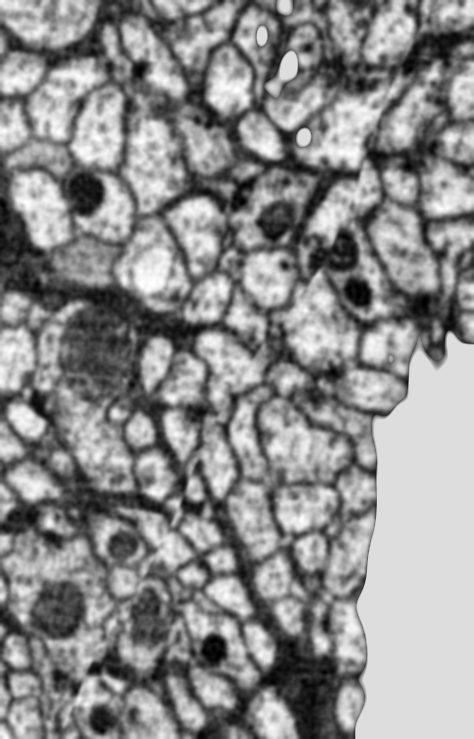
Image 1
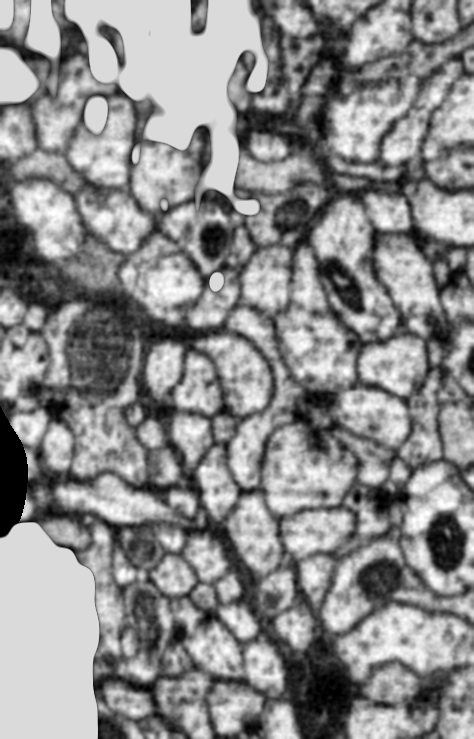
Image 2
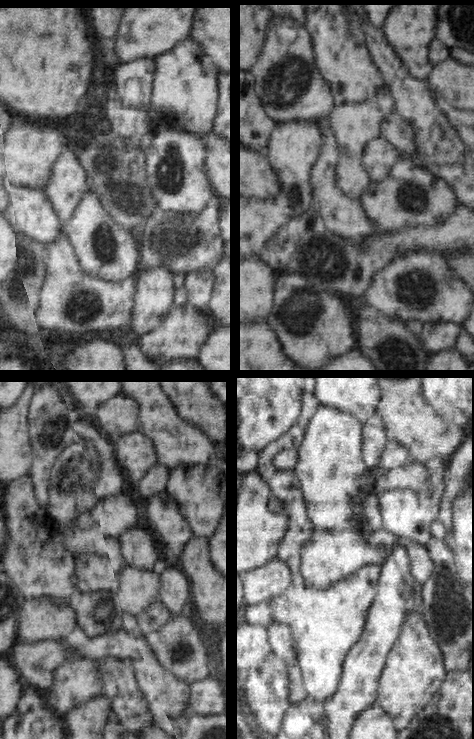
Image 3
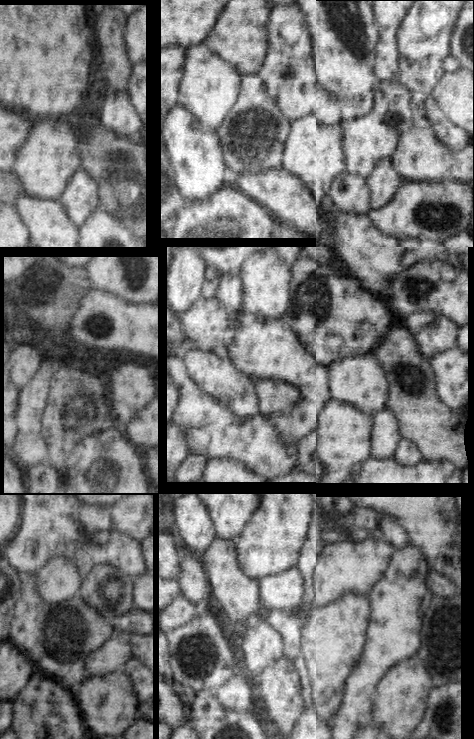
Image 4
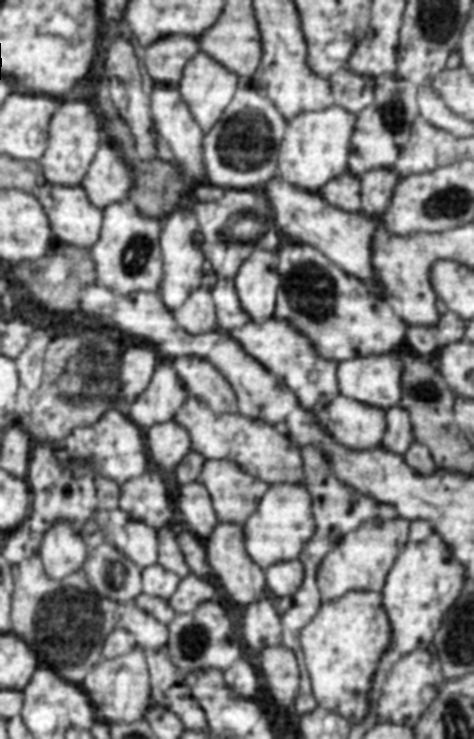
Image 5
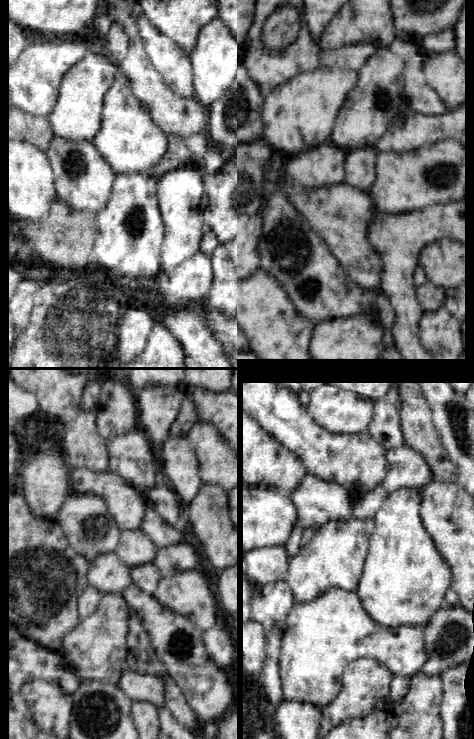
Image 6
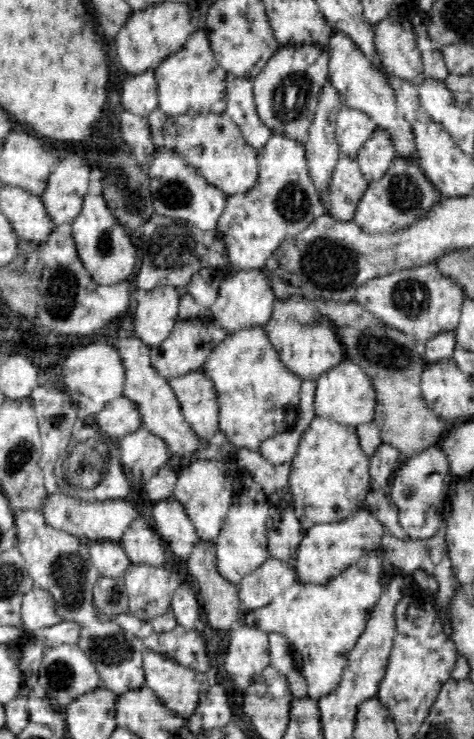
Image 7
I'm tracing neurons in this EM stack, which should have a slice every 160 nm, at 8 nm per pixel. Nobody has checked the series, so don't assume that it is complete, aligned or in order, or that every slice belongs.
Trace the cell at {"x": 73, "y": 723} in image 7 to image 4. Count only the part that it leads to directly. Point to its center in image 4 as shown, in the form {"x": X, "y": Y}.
{"x": 111, "y": 705}

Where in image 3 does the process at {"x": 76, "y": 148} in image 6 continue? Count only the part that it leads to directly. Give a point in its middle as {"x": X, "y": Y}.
{"x": 31, "y": 211}

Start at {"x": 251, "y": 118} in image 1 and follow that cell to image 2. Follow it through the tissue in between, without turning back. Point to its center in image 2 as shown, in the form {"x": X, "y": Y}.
{"x": 267, "y": 147}

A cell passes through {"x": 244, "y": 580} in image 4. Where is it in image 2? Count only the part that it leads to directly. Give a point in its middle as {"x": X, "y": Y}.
{"x": 251, "y": 527}

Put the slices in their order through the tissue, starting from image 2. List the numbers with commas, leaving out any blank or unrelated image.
2, 1, 6, 5, 4, 3, 7

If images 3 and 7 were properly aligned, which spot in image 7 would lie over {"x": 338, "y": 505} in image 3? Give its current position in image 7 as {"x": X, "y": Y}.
{"x": 343, "y": 507}

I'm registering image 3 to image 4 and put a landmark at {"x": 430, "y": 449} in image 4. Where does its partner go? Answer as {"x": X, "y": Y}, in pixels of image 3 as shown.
{"x": 428, "y": 449}

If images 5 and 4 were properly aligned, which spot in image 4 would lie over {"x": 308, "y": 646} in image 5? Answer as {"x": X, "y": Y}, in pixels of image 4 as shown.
{"x": 311, "y": 654}

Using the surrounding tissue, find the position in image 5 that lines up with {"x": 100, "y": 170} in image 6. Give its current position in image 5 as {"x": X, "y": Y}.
{"x": 103, "y": 209}

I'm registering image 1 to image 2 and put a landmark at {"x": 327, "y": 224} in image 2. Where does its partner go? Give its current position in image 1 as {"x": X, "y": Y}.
{"x": 332, "y": 222}

